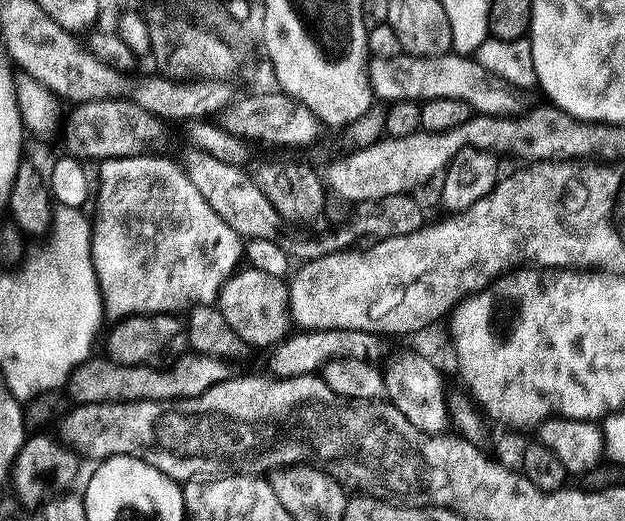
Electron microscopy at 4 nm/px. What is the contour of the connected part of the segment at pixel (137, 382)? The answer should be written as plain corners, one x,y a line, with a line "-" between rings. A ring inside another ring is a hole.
195,352
185,353
167,368
123,366
106,356
96,357
89,356
85,362
79,362
69,374
66,394
73,403
85,406
95,402
171,402
177,398
193,398
230,374
224,359

